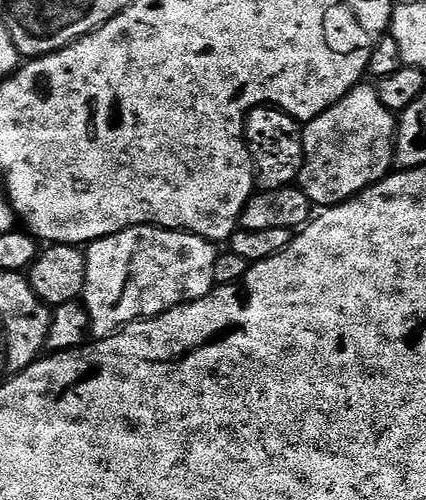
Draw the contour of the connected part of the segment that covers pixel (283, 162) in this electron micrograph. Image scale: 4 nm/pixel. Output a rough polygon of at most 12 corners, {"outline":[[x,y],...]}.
{"outline":[[271,105],[244,121],[256,187],[293,186],[304,132]]}

